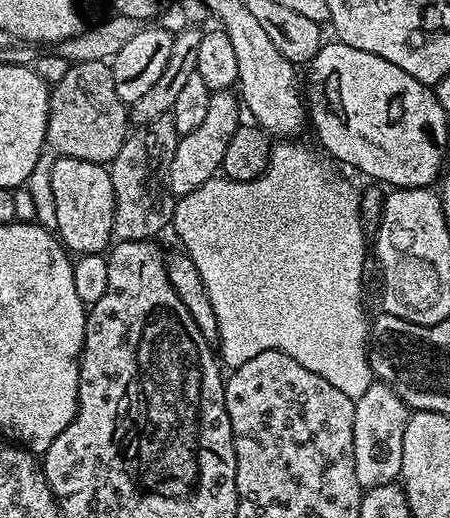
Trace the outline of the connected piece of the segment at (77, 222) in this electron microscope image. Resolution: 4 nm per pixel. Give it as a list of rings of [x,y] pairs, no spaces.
[[[55,157],[51,165],[51,197],[55,200],[57,236],[72,254],[103,253],[113,241],[115,196],[107,165],[85,163],[85,159]]]

